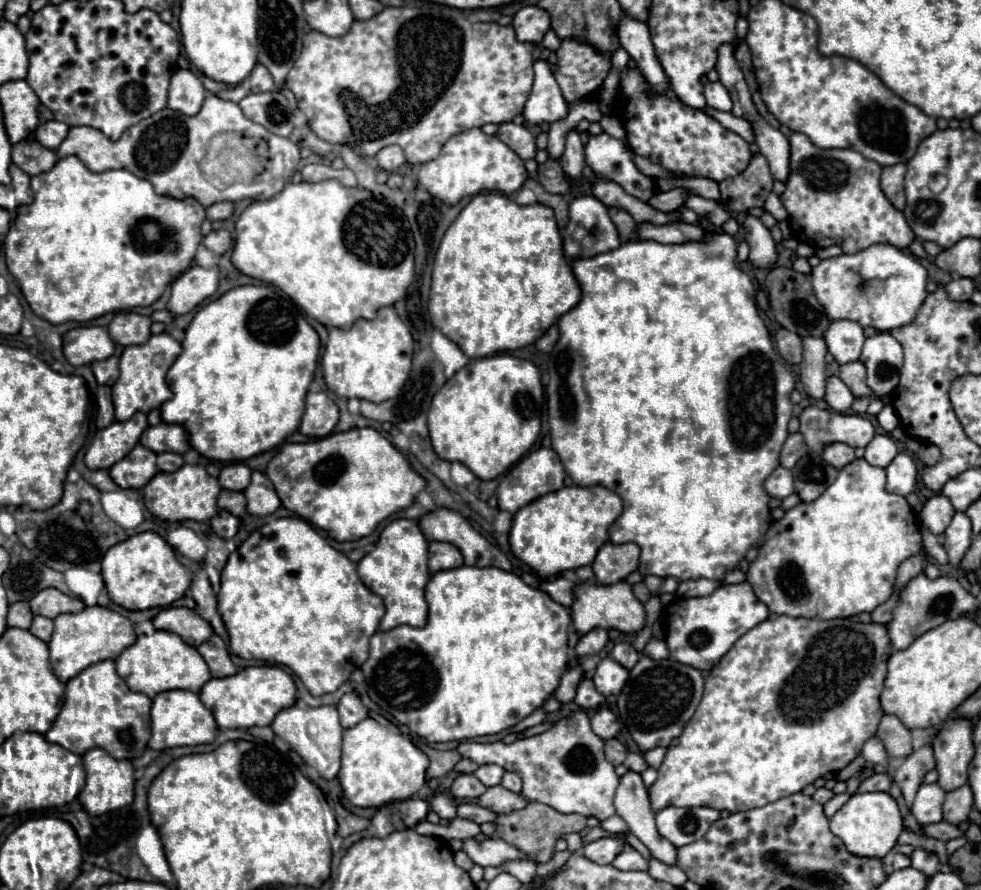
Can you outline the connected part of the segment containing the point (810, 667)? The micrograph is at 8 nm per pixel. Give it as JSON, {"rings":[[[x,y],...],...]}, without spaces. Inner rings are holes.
{"rings":[[[769,615],[763,623],[755,625],[751,631],[747,631],[733,647],[723,655],[723,659],[711,669],[711,675],[705,681],[705,693],[703,699],[683,729],[679,743],[671,745],[667,749],[667,755],[661,763],[659,777],[657,781],[649,787],[649,801],[653,813],[661,811],[663,807],[711,807],[717,811],[729,811],[729,813],[739,813],[747,811],[753,807],[763,807],[771,801],[789,797],[793,793],[799,793],[803,787],[815,783],[819,777],[825,777],[827,773],[841,771],[847,763],[851,763],[863,749],[865,741],[875,737],[879,719],[885,715],[881,705],[879,705],[879,695],[883,691],[883,679],[887,673],[887,659],[893,651],[893,645],[889,643],[887,637],[887,627],[877,625],[877,623],[855,623],[851,619],[831,619],[831,621],[821,621],[821,619],[795,619],[787,615]]]}

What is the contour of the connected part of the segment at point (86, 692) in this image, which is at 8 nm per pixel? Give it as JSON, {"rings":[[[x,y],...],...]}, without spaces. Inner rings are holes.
{"rings":[[[99,661],[67,681],[65,703],[45,737],[49,743],[57,743],[75,755],[101,747],[115,759],[135,759],[141,757],[151,737],[149,709],[151,699],[131,691],[115,673],[113,661]]]}

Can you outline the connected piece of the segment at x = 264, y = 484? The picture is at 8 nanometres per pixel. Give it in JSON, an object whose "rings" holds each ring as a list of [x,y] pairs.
{"rings":[[[253,471],[251,483],[243,491],[243,495],[247,499],[247,511],[251,515],[263,517],[263,515],[273,513],[281,505],[279,497],[275,493],[275,487],[271,487],[271,481],[261,471]]]}

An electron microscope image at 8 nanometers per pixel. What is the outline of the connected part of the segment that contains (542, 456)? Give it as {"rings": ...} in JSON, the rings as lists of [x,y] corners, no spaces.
{"rings":[[[539,447],[539,449],[531,451],[529,455],[525,455],[515,467],[511,467],[511,471],[499,483],[499,487],[497,487],[499,509],[507,509],[509,513],[515,513],[517,509],[531,503],[533,499],[561,489],[563,479],[565,479],[565,471],[563,471],[559,457],[555,455],[555,451],[547,449],[547,447]]]}

